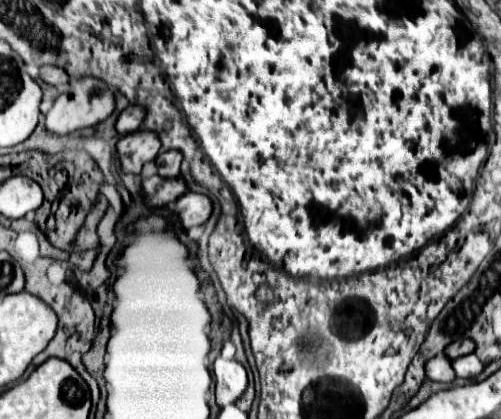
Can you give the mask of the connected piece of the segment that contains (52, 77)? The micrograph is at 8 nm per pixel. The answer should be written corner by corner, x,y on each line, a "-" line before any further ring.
42,66
42,80
52,84
52,86
66,84
68,82
68,74
58,66

